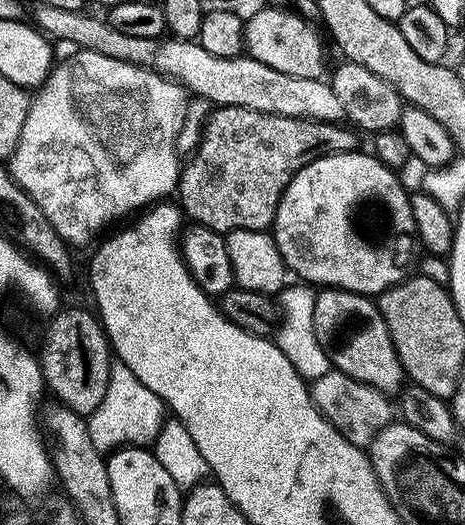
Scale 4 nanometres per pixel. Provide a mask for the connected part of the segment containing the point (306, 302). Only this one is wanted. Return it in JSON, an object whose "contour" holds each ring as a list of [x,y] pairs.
{"contour":[[[237,230],[226,233],[226,237],[229,262],[233,262],[233,274],[238,287],[251,290],[253,294],[265,294],[272,298],[278,297],[278,292],[284,291],[277,343],[285,358],[293,362],[297,374],[301,374],[304,380],[313,382],[317,378],[325,378],[325,374],[333,371],[333,365],[315,333],[316,293],[307,286],[287,288],[287,279],[289,279],[287,263],[285,258],[281,258],[281,250],[277,250],[277,242],[270,231]]]}

